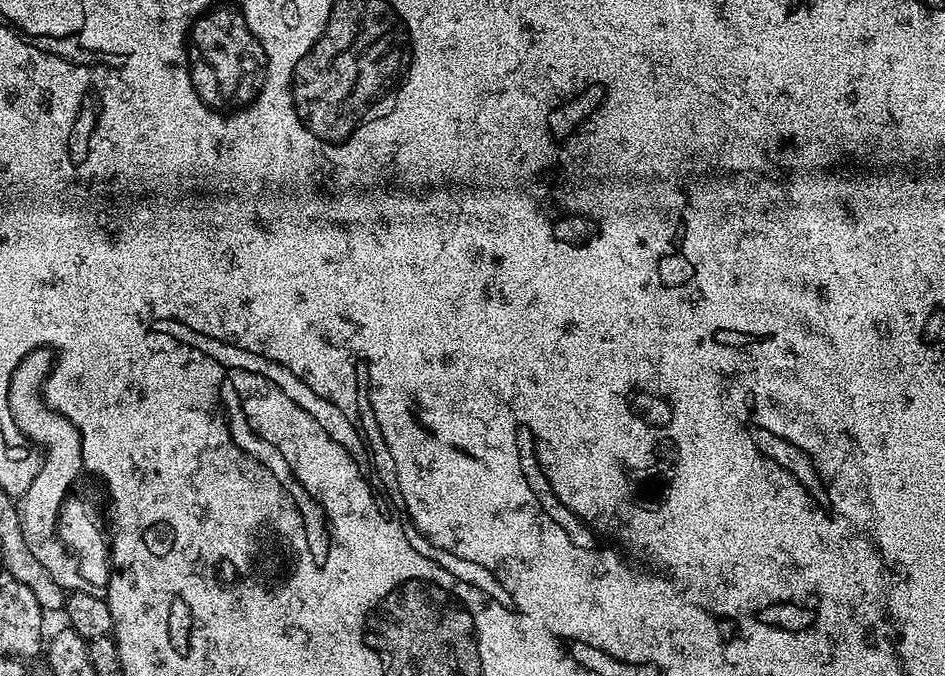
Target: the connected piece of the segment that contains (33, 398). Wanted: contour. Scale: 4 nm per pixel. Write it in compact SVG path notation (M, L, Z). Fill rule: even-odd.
M37 348L34 353L36 356L32 356L32 360L24 364L24 368L12 371L7 381L9 384L6 386L6 393L21 401L22 419L27 425L38 427L36 436L40 436L40 446L46 449L42 468L35 475L34 482L30 483L30 488L18 498L22 538L26 538L30 554L34 554L34 559L49 572L54 582L58 582L58 586L64 588L65 593L91 592L92 583L82 574L82 570L78 570L78 562L72 556L72 551L61 542L59 534L56 533L56 519L62 502L73 491L72 479L78 474L81 475L84 467L84 459L80 453L80 431L60 412L56 410L44 412L44 408L40 408L36 384L40 384L40 372L44 372L44 368L52 368L54 362Z

